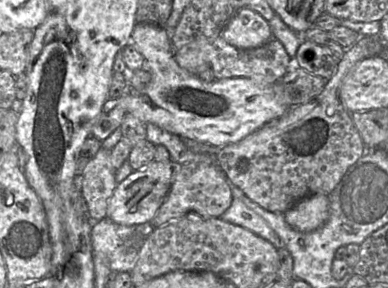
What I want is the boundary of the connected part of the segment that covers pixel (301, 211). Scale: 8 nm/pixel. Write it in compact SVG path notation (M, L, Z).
M328 195L305 197L284 212L287 224L299 232L311 232L323 226L330 216Z

